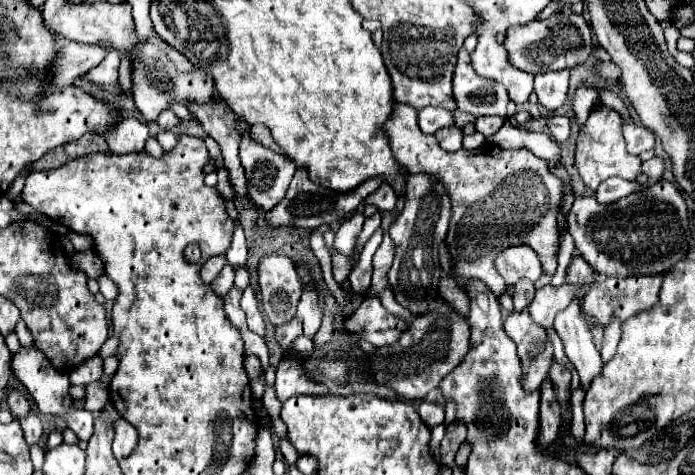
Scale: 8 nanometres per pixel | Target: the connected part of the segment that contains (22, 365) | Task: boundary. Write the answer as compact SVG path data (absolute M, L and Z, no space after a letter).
M21 348L21 352L13 354L13 360L11 360L11 368L15 372L15 376L25 384L25 388L29 390L29 394L33 396L33 400L37 402L37 408L39 412L43 414L53 414L53 416L61 416L67 426L77 434L79 440L87 442L93 434L93 414L87 412L87 410L79 410L75 408L71 396L69 396L69 376L57 368L53 368L53 364L47 360L47 356L39 350L25 350Z

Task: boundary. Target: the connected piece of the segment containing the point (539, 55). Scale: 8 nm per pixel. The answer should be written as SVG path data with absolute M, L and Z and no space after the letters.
M563 10L545 20L535 20L527 26L509 28L505 38L505 48L509 52L511 64L531 74L573 68L583 64L589 56L593 56L591 26L583 18L583 14L573 14L571 10Z

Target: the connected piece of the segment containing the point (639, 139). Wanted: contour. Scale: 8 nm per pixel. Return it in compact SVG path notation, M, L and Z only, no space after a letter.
M623 120L623 138L627 142L627 152L629 154L641 154L645 150L653 150L655 136L643 126L637 126L635 122L625 122Z

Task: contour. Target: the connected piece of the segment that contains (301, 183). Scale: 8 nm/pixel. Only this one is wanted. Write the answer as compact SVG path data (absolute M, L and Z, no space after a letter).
M297 168L295 176L293 176L293 180L291 180L291 184L289 184L289 190L287 190L285 198L277 204L277 208L275 208L273 212L269 212L269 228L271 228L271 230L277 230L279 226L295 224L295 226L299 226L299 228L309 228L309 230L313 230L313 228L317 228L317 226L321 226L323 222L325 222L325 224L331 224L331 222L335 222L335 220L345 218L349 212L353 212L353 210L359 206L359 202L365 200L369 194L373 194L381 184L383 184L383 178L377 176L377 180L375 180L375 178L369 178L369 180L365 180L361 186L357 186L357 188L351 190L351 192L337 194L337 192L333 192L333 190L329 190L329 188L323 188L321 184L313 182L313 180L309 178L309 174L307 174L305 168Z

